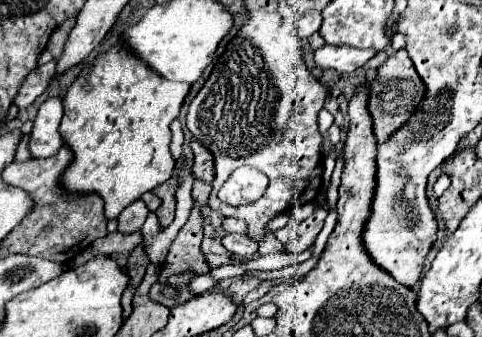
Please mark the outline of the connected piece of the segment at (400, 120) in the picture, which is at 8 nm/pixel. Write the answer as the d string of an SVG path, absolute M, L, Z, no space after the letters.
M400 49L396 55L388 57L388 61L378 69L378 79L370 83L368 109L374 121L374 135L378 143L390 139L390 135L394 135L394 129L398 131L398 127L402 127L410 119L410 115L414 115L420 103L422 103L422 79L414 71L414 63L406 55L406 51Z

